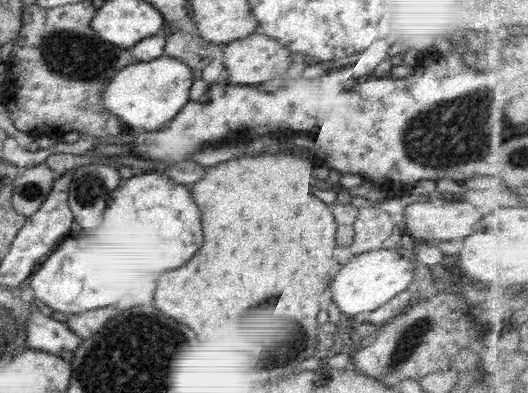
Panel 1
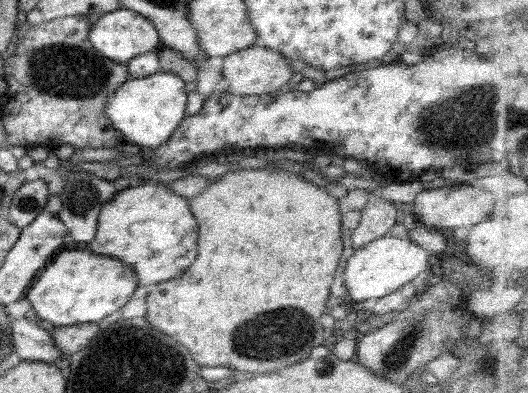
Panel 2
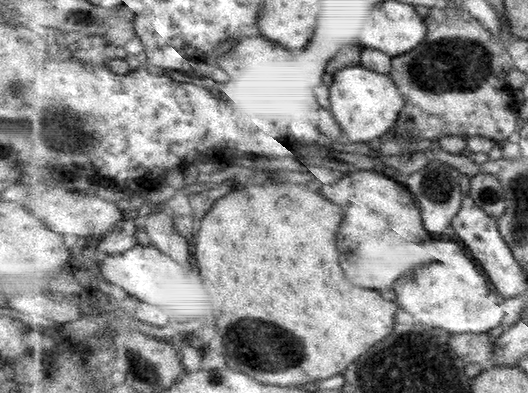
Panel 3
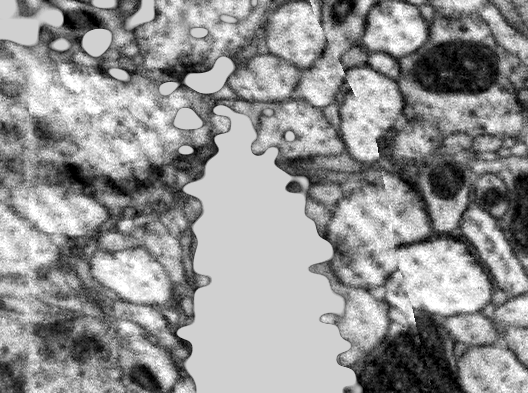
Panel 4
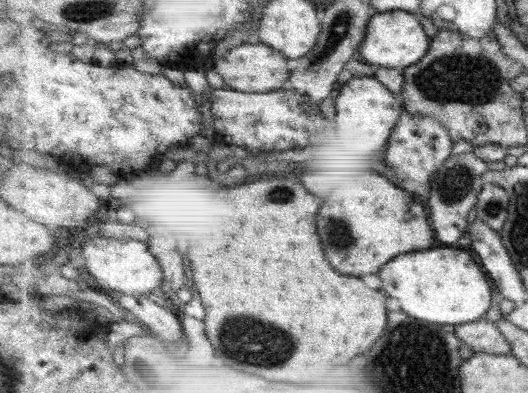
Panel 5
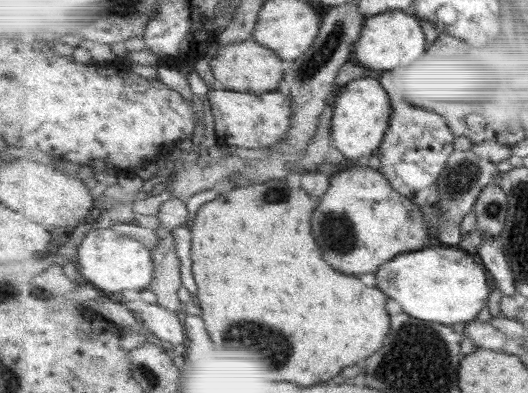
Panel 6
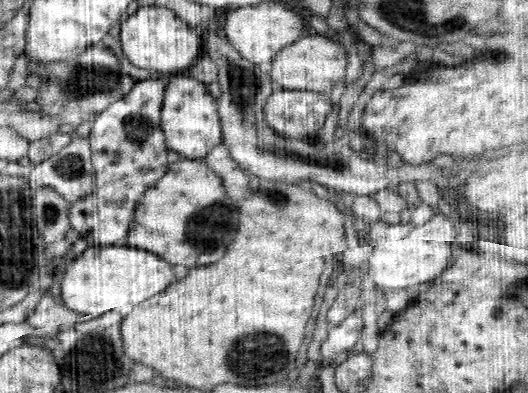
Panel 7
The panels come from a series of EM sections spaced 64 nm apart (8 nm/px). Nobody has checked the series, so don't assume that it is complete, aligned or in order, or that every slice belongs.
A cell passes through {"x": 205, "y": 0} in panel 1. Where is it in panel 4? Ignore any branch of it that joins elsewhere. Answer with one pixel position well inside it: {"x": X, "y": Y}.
{"x": 298, "y": 31}

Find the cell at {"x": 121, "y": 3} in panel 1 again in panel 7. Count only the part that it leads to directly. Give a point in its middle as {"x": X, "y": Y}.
{"x": 154, "y": 39}

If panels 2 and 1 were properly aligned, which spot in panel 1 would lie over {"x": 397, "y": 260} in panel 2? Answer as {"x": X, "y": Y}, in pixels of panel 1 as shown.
{"x": 391, "y": 273}

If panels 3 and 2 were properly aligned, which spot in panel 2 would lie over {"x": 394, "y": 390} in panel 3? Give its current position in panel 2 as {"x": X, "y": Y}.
{"x": 143, "y": 381}

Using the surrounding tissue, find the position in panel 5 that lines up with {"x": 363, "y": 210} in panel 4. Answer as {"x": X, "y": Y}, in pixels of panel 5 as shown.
{"x": 360, "y": 201}

